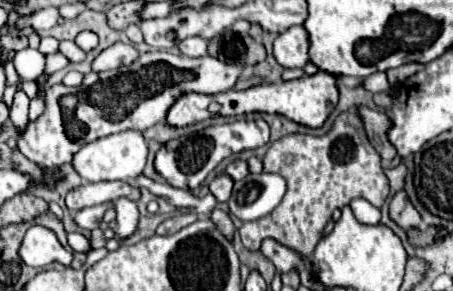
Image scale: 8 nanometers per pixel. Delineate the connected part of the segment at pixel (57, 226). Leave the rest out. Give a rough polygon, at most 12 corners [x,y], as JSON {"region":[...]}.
{"region":[[45,212],[39,224],[49,226],[65,244],[63,224],[53,212]]}

